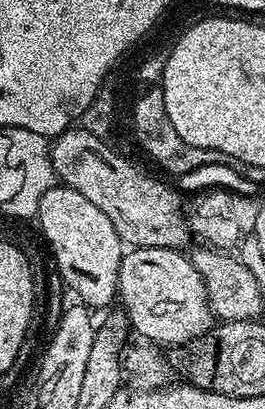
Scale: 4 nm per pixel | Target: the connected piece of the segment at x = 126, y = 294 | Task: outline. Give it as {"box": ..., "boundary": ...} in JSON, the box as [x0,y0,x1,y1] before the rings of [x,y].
{"box":[118,247,214,345],"boundary":[[[137,247],[125,250],[118,269],[118,303],[128,316],[131,330],[135,334],[137,331],[141,340],[153,345],[188,345],[207,334],[214,326],[206,285],[191,258],[175,247]]]}

